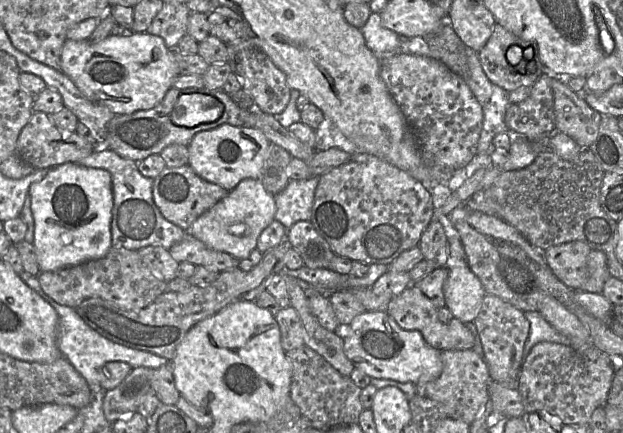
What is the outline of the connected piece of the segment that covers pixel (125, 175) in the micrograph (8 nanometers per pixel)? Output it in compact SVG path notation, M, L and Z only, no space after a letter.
M108 149L105 151L95 150L77 164L105 169L111 174L113 191L112 248L139 250L147 246L162 246L169 250L188 233L162 215L153 200L152 188L154 179L143 176L138 170L137 162L123 158Z

